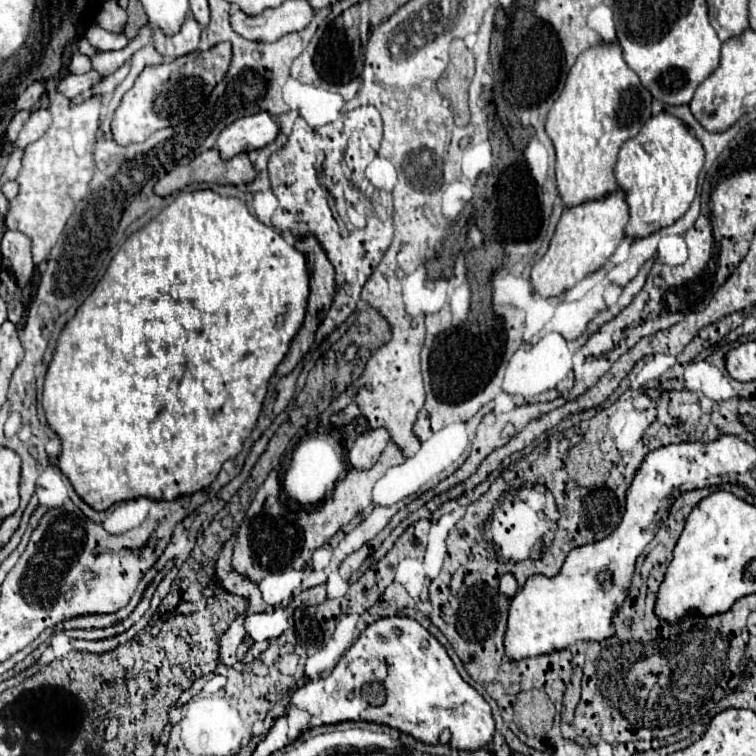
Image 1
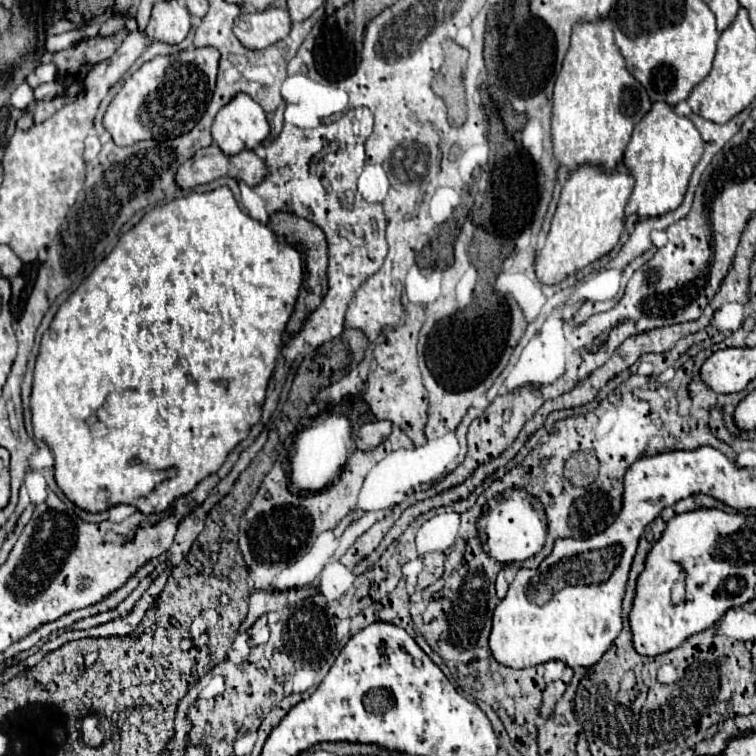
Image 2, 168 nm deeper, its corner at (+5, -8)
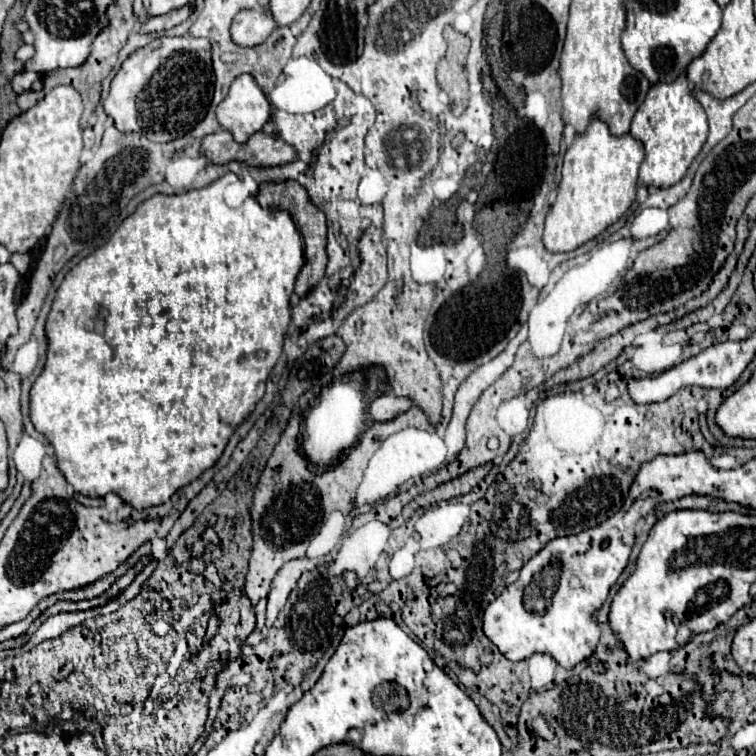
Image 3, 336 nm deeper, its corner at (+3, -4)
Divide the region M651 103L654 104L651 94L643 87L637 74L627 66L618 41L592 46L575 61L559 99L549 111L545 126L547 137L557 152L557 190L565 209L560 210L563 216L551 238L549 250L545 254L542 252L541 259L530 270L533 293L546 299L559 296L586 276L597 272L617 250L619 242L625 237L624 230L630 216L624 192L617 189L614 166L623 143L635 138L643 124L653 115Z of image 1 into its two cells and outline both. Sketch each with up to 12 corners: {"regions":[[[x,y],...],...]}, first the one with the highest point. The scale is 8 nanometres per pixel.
{"regions":[[[618,41],[579,55],[545,126],[565,209],[615,192],[654,104]],[[624,192],[561,209],[532,292],[559,296],[613,256]]]}

